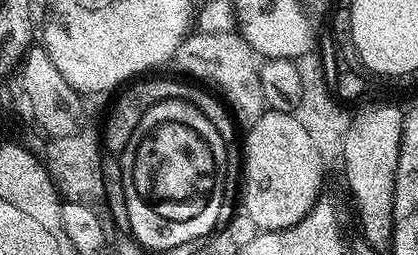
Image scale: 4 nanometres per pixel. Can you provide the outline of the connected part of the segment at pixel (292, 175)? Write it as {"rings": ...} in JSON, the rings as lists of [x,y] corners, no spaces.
{"rings":[[[269,109],[252,127],[247,128],[246,142],[242,147],[242,176],[244,175],[243,214],[254,221],[261,232],[282,231],[297,226],[310,213],[310,209],[321,198],[320,186],[324,183],[326,164],[318,153],[310,133],[299,124],[295,114]]]}

